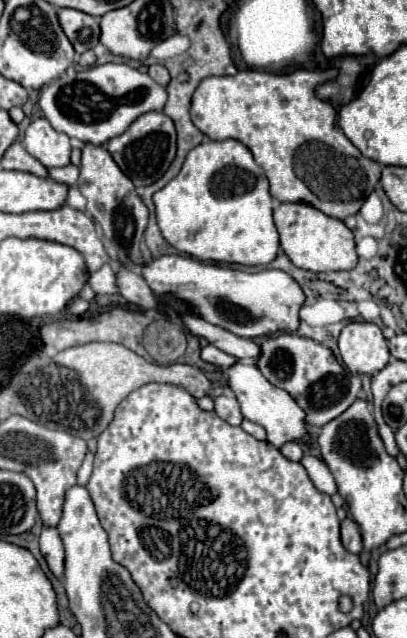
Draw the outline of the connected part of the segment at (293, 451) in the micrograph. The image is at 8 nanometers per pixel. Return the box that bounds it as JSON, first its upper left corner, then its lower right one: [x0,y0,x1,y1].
[280,443,303,462]

